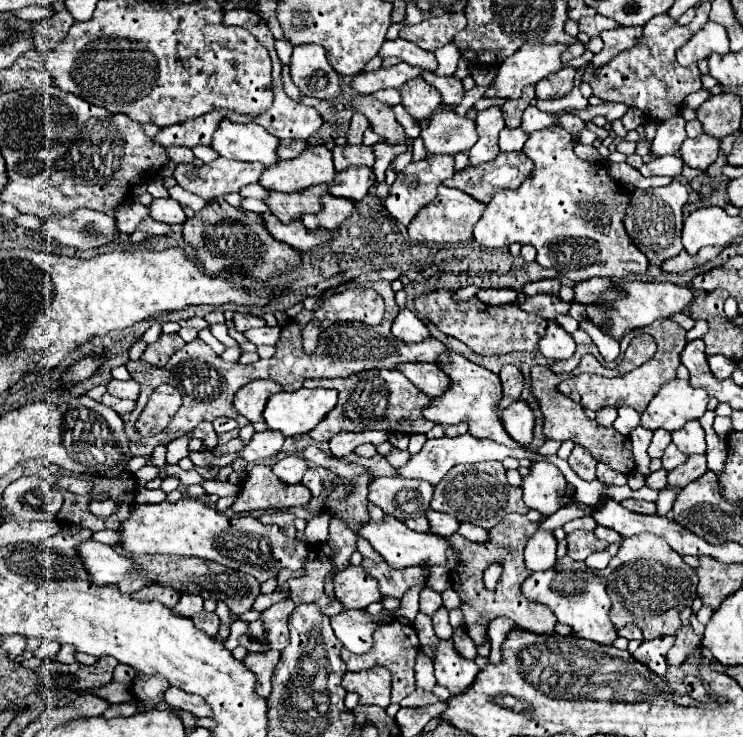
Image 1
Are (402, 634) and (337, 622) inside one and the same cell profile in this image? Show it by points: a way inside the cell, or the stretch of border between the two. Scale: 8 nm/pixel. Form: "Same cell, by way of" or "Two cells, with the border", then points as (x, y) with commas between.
Two cells, with the border (343, 648), (356, 655), (365, 655), (373, 647), (373, 636), (376, 629), (384, 623), (395, 620)

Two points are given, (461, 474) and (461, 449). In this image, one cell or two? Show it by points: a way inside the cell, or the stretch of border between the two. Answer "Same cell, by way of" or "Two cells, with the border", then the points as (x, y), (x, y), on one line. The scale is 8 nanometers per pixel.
Two cells, with the border (435, 486), (439, 485), (439, 482), (443, 481), (443, 478), (450, 472), (450, 469), (456, 465), (476, 464), (489, 460), (502, 462)

